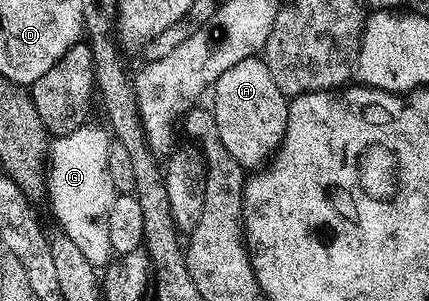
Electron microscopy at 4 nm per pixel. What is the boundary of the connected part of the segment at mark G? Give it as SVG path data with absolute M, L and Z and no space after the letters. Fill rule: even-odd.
M84 125L70 136L56 137L47 149L46 196L60 232L74 240L94 267L106 266L113 257L109 238L109 211L116 192L109 174L112 136L106 128Z

